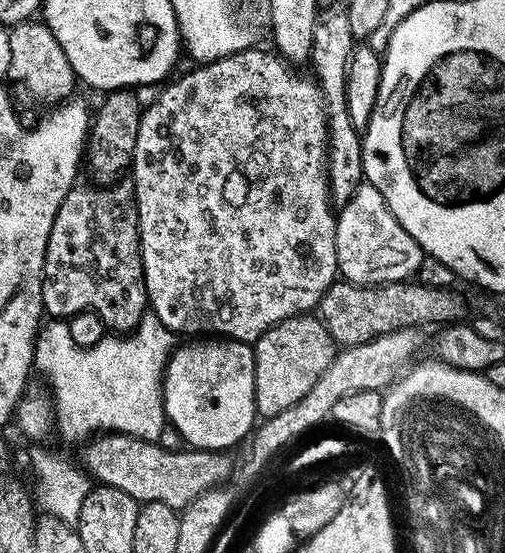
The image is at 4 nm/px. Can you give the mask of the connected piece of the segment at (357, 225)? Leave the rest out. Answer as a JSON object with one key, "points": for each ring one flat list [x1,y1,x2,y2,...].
{"points":[[365,182,359,184,350,201,341,205,336,219,336,258,343,281,351,284,391,284,397,280,410,280,417,273,424,255,423,250,412,238,412,234,408,234,408,230,400,226,376,186]]}

